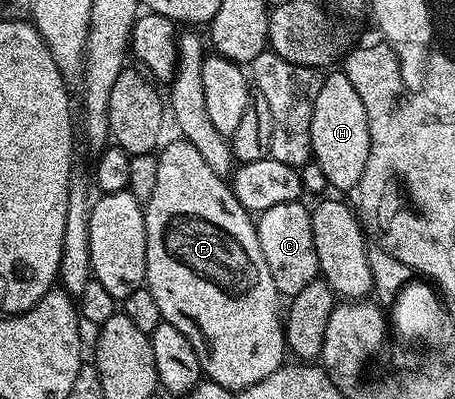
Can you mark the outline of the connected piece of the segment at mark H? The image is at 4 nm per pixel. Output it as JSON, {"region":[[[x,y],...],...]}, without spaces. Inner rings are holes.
{"region":[[[336,71],[329,77],[327,74],[321,80],[318,99],[314,99],[314,111],[310,119],[310,143],[312,156],[318,167],[322,167],[322,175],[326,175],[333,190],[355,190],[359,186],[362,171],[366,171],[366,159],[370,155],[370,127],[362,99],[358,99],[354,83],[350,83],[342,71]]]}

